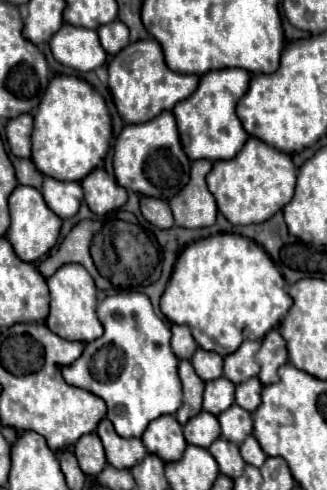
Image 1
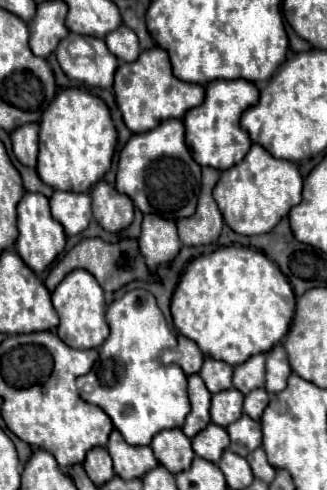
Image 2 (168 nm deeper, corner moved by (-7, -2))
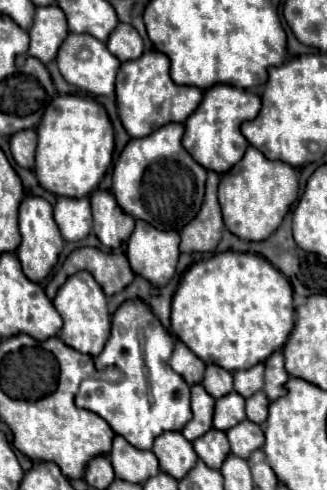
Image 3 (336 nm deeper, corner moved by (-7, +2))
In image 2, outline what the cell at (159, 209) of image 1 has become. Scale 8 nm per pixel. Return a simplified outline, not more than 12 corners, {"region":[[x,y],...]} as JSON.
{"region":[[145,216],[139,248],[151,268],[181,248],[175,222]]}

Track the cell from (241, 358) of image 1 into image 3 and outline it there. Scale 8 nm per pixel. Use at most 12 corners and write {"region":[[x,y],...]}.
{"region":[[263,364],[233,372],[235,392],[249,398],[263,388]]}

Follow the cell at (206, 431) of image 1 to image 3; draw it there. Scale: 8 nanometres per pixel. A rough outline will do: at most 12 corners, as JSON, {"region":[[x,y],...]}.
{"region":[[215,428],[193,442],[197,456],[219,470],[229,456],[227,436]]}

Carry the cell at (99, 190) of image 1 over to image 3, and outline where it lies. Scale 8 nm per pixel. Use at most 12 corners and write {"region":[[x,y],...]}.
{"region":[[111,192],[89,200],[93,232],[107,248],[119,248],[135,218],[119,208]]}

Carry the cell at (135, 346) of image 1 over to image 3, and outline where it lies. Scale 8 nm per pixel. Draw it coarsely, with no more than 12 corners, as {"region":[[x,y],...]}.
{"region":[[141,302],[113,314],[77,406],[135,448],[191,420],[175,340]]}

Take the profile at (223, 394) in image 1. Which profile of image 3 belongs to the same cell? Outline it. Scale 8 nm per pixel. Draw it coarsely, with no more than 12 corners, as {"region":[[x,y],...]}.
{"region":[[231,392],[215,402],[213,428],[245,420],[245,400]]}

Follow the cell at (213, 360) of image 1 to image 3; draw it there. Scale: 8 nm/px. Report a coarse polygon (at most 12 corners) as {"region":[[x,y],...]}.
{"region":[[207,366],[201,384],[215,400],[233,390],[231,372]]}

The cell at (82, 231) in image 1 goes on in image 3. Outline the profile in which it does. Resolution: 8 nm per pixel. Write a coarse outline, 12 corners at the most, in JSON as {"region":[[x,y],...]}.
{"region":[[97,248],[69,254],[45,288],[53,300],[65,280],[91,272],[105,296],[121,292],[135,278],[123,254]]}

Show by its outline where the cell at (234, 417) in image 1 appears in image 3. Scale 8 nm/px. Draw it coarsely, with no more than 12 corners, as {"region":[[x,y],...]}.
{"region":[[251,420],[227,430],[231,454],[245,460],[263,446],[263,430]]}

